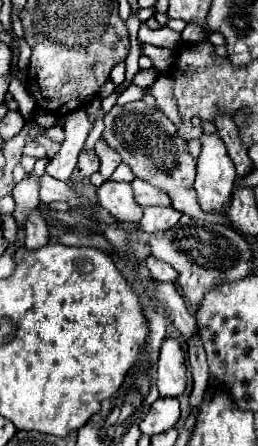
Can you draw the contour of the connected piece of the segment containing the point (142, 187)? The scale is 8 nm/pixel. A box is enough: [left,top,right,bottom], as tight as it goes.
[131,178,171,206]

